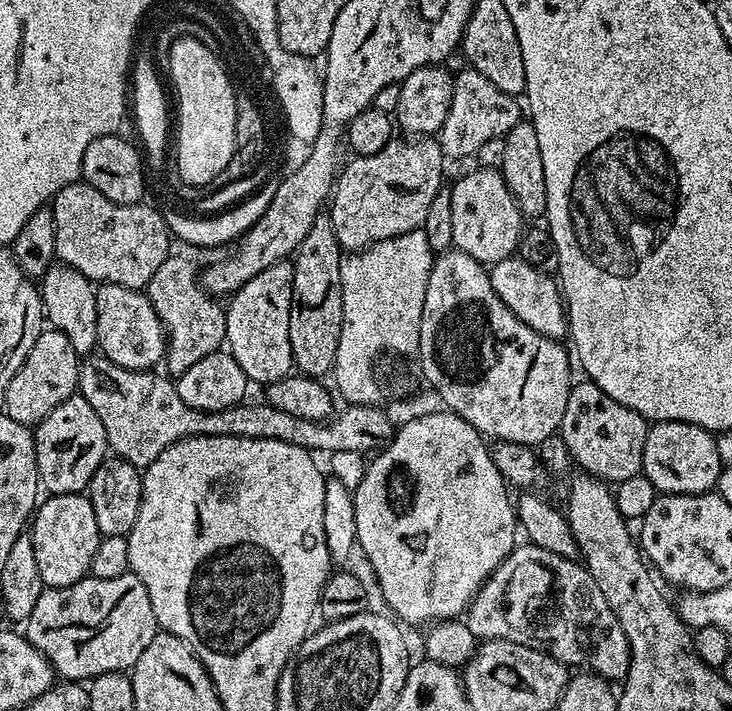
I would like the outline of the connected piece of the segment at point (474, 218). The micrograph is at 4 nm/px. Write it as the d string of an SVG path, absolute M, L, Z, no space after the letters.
M479 166L473 167L473 169L473 172L466 173L457 184L451 185L450 211L454 230L452 243L455 251L470 254L470 258L474 258L479 264L491 266L509 259L519 249L526 231L526 224L524 224L526 217L520 211L514 194L510 194L510 190L506 186L503 171Z

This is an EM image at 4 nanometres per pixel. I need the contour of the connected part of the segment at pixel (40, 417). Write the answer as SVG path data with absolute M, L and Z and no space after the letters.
M45 327L38 334L34 346L30 346L30 354L18 366L14 378L10 378L10 386L6 386L6 394L2 397L3 415L14 418L14 422L35 426L41 424L66 398L77 395L80 387L81 353L74 350L70 338L62 334L56 328Z

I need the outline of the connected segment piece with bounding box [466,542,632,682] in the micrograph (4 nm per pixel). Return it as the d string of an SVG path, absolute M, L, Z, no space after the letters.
M531 542L513 548L510 555L493 570L468 605L466 623L470 626L470 634L474 634L477 641L505 640L539 648L556 660L561 660L565 666L580 664L576 666L603 676L609 682L623 681L632 661L626 634L614 610L610 610L610 602L606 602L602 590L598 590L598 582L594 582L583 563L567 556L550 554L550 550L542 550Z

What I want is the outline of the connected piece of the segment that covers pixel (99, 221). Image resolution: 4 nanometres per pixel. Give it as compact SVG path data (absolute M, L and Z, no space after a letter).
M77 182L66 186L57 196L52 197L50 207L54 214L54 242L59 263L70 265L97 285L117 284L127 288L147 289L150 278L154 278L154 273L158 271L158 266L162 266L162 262L166 262L170 255L170 233L161 209L156 206L151 208L148 202L110 202L110 198L106 198L106 194L98 194L94 186Z

